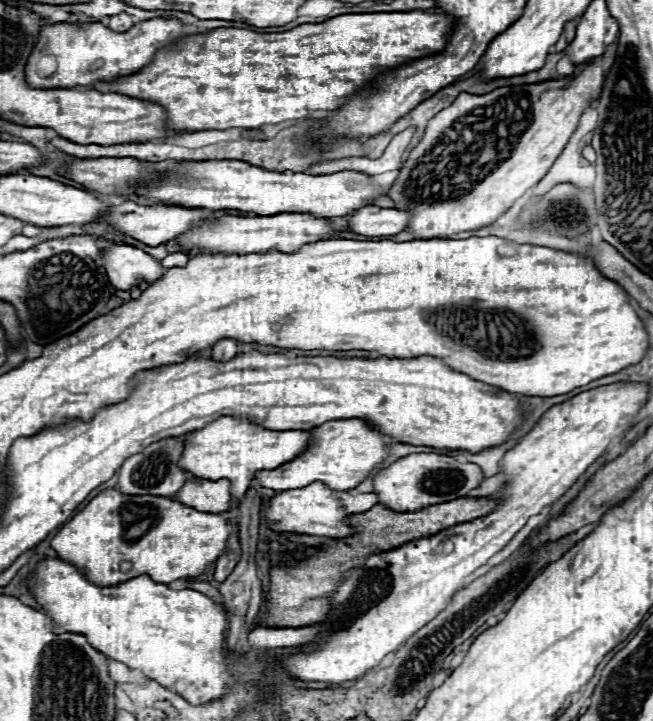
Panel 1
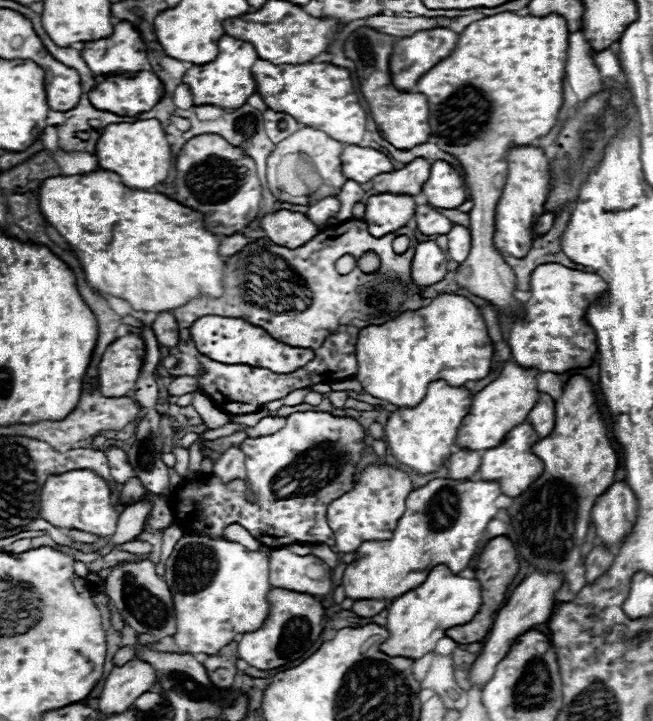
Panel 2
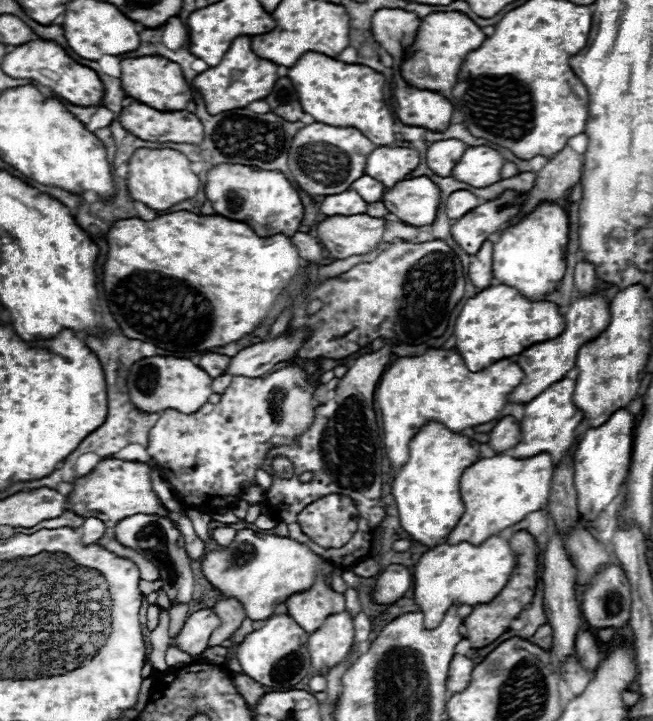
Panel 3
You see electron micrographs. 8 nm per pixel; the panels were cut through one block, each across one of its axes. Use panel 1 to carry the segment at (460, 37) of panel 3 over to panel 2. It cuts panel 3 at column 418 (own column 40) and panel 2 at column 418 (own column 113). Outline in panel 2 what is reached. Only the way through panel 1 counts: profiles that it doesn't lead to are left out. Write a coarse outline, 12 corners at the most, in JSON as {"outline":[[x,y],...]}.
{"outline":[[450,28],[418,30],[394,42],[390,78],[416,82],[458,44]]}

